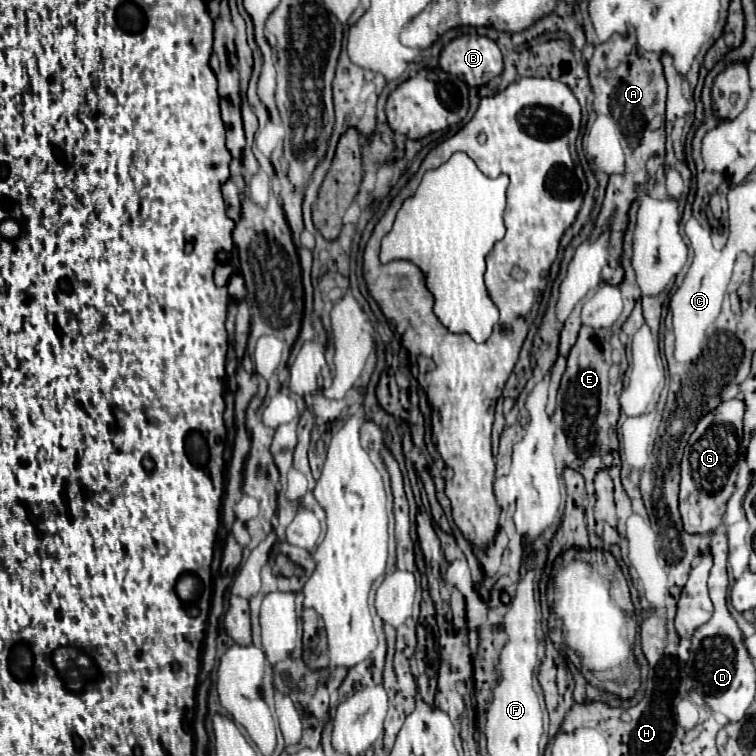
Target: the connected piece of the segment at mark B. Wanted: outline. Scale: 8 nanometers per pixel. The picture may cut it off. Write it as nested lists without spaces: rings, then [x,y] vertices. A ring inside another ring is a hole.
[[[461,35],[443,47],[439,55],[439,65],[445,73],[461,77],[469,87],[481,87],[503,71],[503,57],[495,41],[481,35]]]

